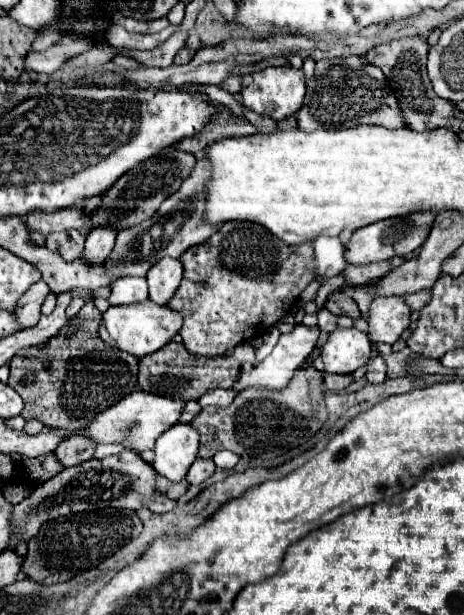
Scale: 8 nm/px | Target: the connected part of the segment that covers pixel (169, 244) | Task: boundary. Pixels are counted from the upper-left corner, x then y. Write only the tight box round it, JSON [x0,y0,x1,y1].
[105,155,221,281]

